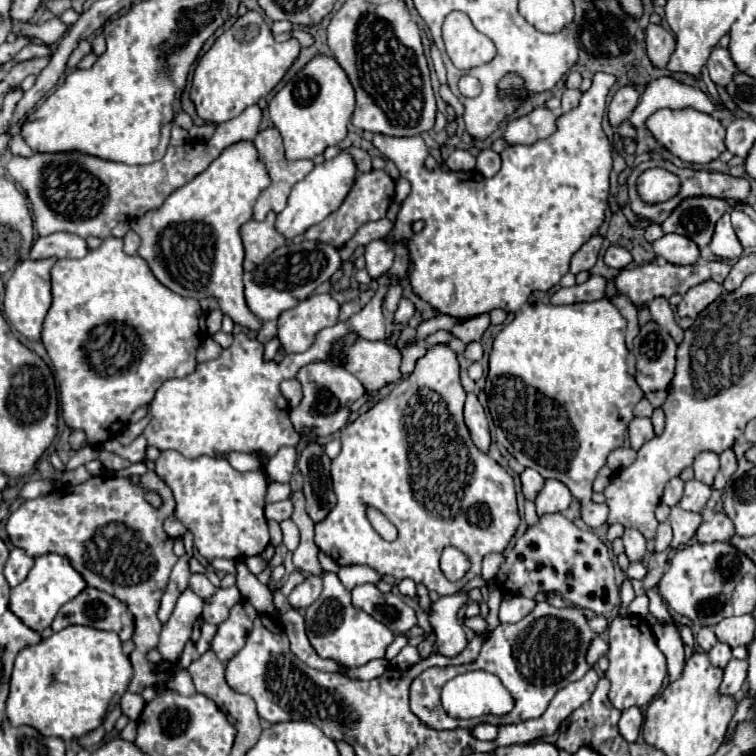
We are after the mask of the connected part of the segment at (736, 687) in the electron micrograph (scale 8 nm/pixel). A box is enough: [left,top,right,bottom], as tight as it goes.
[720,658,748,694]

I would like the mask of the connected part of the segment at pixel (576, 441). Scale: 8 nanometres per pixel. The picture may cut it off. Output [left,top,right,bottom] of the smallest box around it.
[486,300,644,528]

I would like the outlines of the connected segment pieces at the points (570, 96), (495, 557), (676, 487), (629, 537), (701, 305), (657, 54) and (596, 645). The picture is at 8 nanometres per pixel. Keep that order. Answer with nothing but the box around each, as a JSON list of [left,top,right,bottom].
[[562,88,582,112],[482,554,504,578],[662,478,684,506],[622,528,646,562],[678,280,722,318],[646,24,674,68],[586,636,608,666]]

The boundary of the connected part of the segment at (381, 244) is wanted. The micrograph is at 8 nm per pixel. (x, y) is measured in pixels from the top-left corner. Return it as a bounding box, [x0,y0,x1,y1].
[364,238,394,278]

